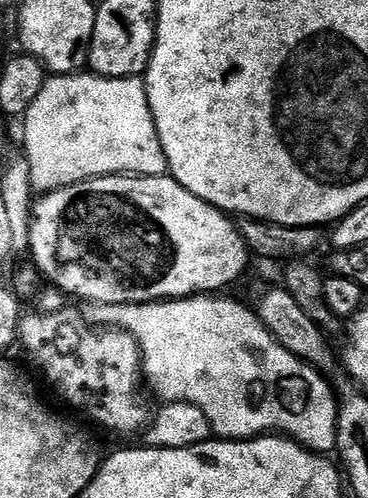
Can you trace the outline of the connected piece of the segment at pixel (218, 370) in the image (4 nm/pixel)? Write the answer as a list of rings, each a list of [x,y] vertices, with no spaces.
[[[195,294],[193,296],[186,297],[185,300],[157,300],[151,304],[100,304],[89,309],[88,312],[89,319],[93,321],[95,325],[98,326],[109,326],[111,328],[122,328],[128,334],[132,334],[138,340],[138,344],[142,348],[142,374],[145,383],[150,384],[150,388],[159,396],[159,401],[165,402],[167,404],[175,404],[176,402],[184,402],[185,404],[191,404],[192,406],[200,406],[200,410],[204,410],[204,414],[208,418],[210,427],[212,429],[213,435],[219,440],[252,440],[255,436],[264,436],[267,434],[281,434],[283,436],[288,436],[290,439],[296,441],[298,444],[302,444],[304,447],[309,448],[312,452],[320,452],[323,454],[330,454],[337,449],[338,446],[338,397],[336,395],[335,389],[332,387],[325,375],[319,372],[318,369],[313,368],[311,364],[305,364],[301,358],[294,356],[288,350],[284,350],[284,346],[280,346],[280,342],[276,342],[276,338],[266,327],[262,325],[262,321],[258,319],[257,311],[253,307],[245,308],[238,300],[225,300],[225,295],[222,294]]]

